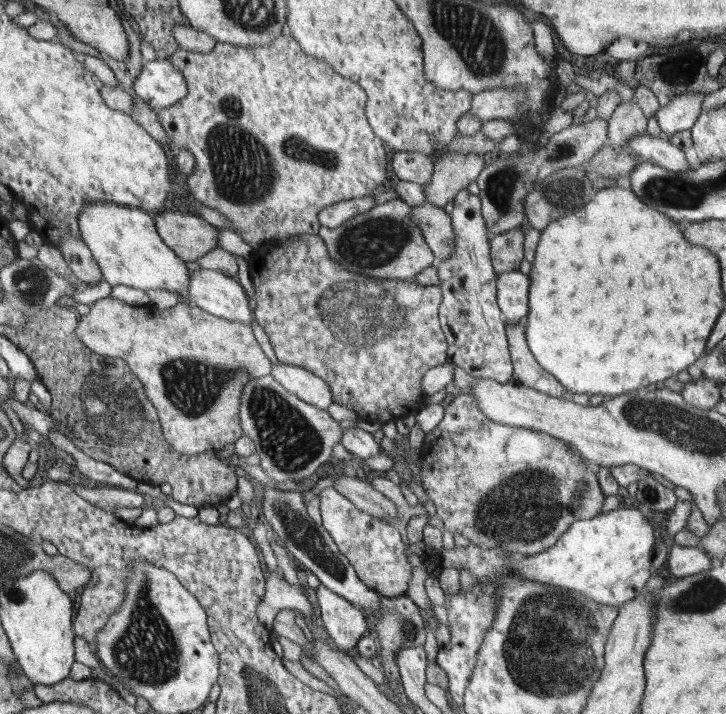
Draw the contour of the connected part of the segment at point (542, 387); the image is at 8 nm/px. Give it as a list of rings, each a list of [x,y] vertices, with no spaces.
[[[522,319],[516,322],[514,326],[508,328],[508,341],[509,350],[512,354],[513,360],[513,376],[514,381],[518,381],[519,384],[533,388],[534,390],[542,391],[544,394],[553,395],[554,397],[563,398],[580,405],[596,404],[607,400],[606,396],[602,394],[576,394],[572,390],[568,390],[565,386],[562,386],[561,382],[558,382],[554,375],[548,374],[540,364],[538,360],[534,358],[534,354],[530,352],[528,348],[528,342],[526,342],[526,334],[524,334],[524,323]]]

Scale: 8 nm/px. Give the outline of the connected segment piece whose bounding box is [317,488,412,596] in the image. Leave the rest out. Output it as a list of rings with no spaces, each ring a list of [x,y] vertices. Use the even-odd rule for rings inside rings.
[[[324,488],[319,496],[321,507],[320,516],[322,518],[321,527],[328,530],[330,536],[339,548],[339,552],[346,556],[350,565],[354,568],[358,578],[380,595],[398,596],[407,594],[408,583],[412,577],[412,565],[409,558],[406,557],[404,550],[406,544],[402,541],[402,536],[394,526],[382,521],[374,515],[362,511],[353,501],[346,499],[339,494],[334,488]]]

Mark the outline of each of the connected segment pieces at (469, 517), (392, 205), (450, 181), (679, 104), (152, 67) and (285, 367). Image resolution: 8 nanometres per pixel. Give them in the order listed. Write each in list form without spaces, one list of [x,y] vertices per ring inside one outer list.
[[[461,392],[444,407],[438,426],[426,433],[419,454],[422,488],[436,506],[436,515],[444,524],[442,530],[462,534],[466,542],[485,550],[501,548],[520,556],[549,550],[574,522],[598,516],[606,498],[600,491],[596,473],[564,441],[541,431],[493,422],[478,406],[476,398]]]
[[[392,199],[360,213],[344,225],[330,229],[321,226],[318,235],[329,247],[329,256],[346,270],[374,278],[413,280],[424,269],[436,263],[421,228],[412,220],[413,207],[404,200]]]
[[[476,152],[442,154],[440,160],[435,162],[430,183],[424,185],[426,203],[443,208],[456,193],[476,181],[485,166],[483,154]]]
[[[702,92],[678,94],[666,106],[656,112],[658,126],[664,137],[672,139],[675,133],[690,130],[702,114]]]
[[[168,58],[145,61],[133,84],[132,93],[140,96],[155,111],[188,95],[186,80]]]
[[[278,361],[278,364],[274,364],[271,375],[284,388],[308,404],[328,410],[328,406],[333,403],[333,390],[329,383],[304,367]]]

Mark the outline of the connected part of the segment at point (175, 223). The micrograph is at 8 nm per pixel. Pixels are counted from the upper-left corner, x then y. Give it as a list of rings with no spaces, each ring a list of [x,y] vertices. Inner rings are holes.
[[[160,211],[152,215],[161,238],[181,256],[185,262],[196,262],[212,250],[212,236],[216,248],[216,228],[200,216],[184,216],[179,212]]]

